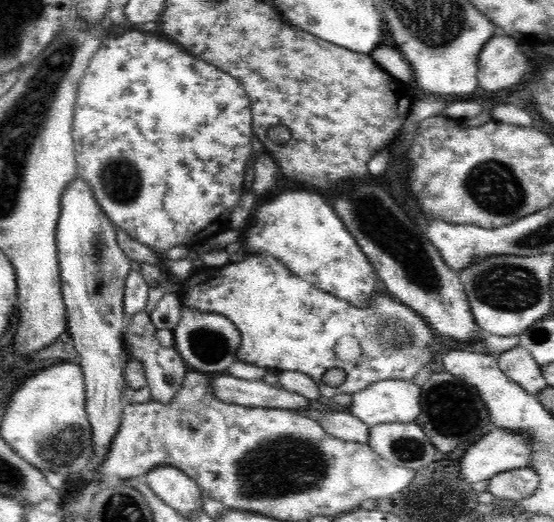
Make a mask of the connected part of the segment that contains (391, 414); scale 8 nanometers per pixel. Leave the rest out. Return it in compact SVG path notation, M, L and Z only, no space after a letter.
M381 380L355 392L349 405L350 413L368 426L384 423L414 423L420 414L421 380Z

